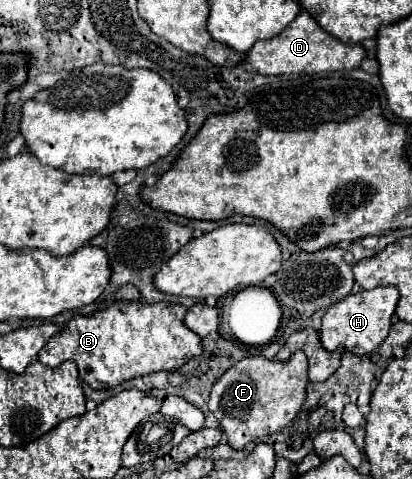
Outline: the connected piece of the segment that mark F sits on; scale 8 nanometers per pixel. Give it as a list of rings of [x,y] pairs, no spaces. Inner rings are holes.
[[[295,352],[291,360],[267,360],[263,356],[247,356],[231,366],[215,384],[209,398],[209,410],[219,420],[231,448],[241,450],[255,438],[273,434],[287,426],[305,402],[307,358]]]

